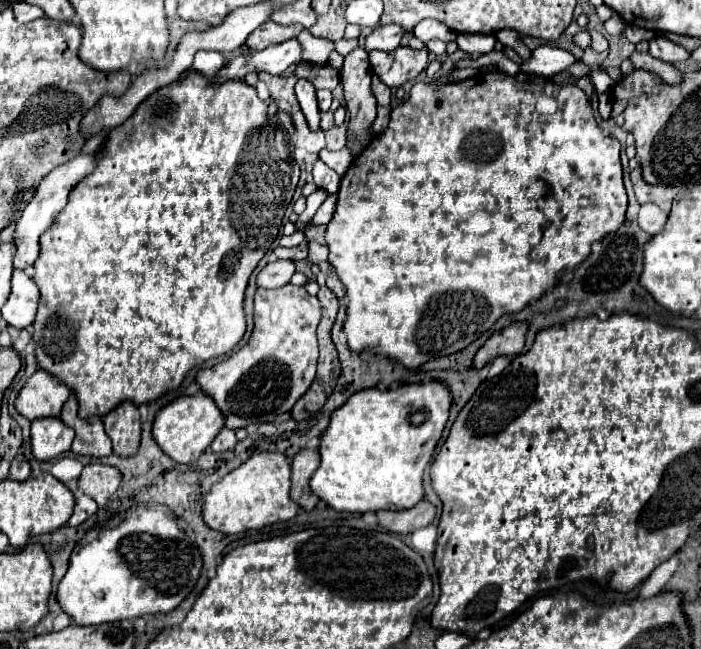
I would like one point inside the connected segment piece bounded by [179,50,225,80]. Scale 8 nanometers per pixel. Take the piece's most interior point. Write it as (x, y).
(207, 63)

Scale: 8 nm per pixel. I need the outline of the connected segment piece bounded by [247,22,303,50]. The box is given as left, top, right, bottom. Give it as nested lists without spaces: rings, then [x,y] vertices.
[[[265,22],[263,26],[259,26],[259,30],[255,30],[251,34],[251,38],[247,40],[247,46],[251,50],[265,50],[273,44],[281,44],[287,42],[287,38],[295,38],[299,32],[303,30],[303,26],[275,26],[275,22]]]

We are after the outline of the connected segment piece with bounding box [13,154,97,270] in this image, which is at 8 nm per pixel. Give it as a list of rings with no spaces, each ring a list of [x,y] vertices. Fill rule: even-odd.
[[[81,154],[81,156],[75,156],[73,160],[57,166],[55,170],[51,170],[51,174],[47,174],[43,178],[43,182],[39,184],[35,196],[31,198],[31,202],[27,204],[27,208],[23,210],[21,218],[17,220],[17,228],[15,228],[15,244],[19,246],[17,250],[17,256],[15,256],[15,268],[19,270],[25,270],[29,266],[33,266],[33,262],[37,260],[39,256],[39,236],[51,226],[53,222],[53,216],[57,214],[57,210],[61,208],[63,210],[63,204],[67,204],[67,196],[69,192],[87,176],[95,170],[97,166],[97,158],[95,154]]]

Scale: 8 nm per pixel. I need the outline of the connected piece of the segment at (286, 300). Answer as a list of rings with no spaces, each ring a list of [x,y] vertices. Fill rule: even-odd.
[[[287,284],[275,290],[255,292],[255,328],[249,342],[231,358],[197,372],[201,390],[215,398],[227,418],[227,428],[249,428],[271,422],[309,390],[317,370],[315,330],[321,318],[317,296],[309,296],[303,286]]]

